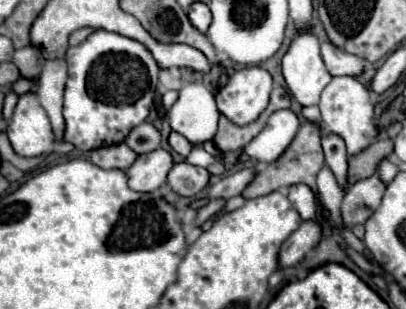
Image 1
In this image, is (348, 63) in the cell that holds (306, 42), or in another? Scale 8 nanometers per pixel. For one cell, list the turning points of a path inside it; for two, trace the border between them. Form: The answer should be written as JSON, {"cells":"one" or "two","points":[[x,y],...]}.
{"cells":"two","points":[[320,41],[320,54],[322,55],[322,60],[324,61],[324,64],[326,65],[328,72],[333,77]]}

